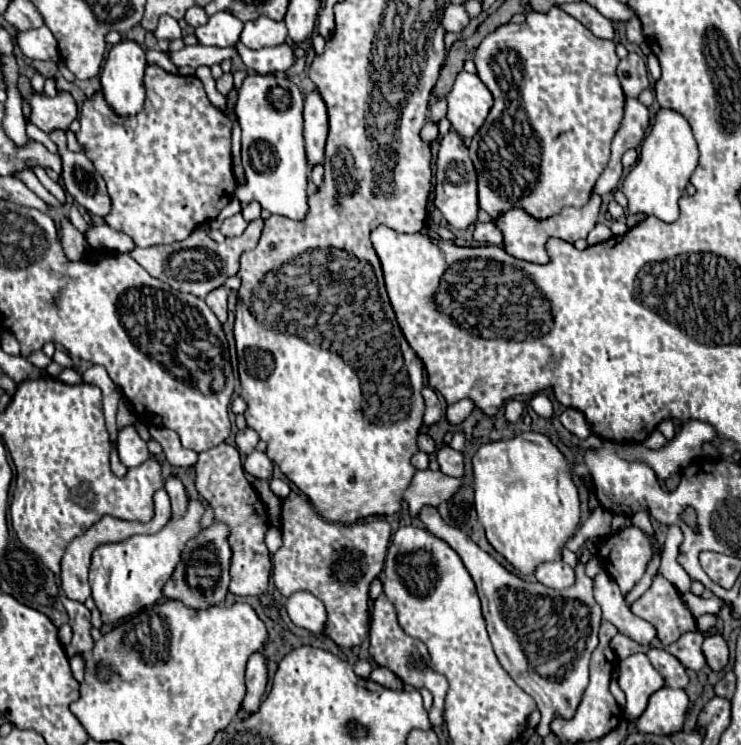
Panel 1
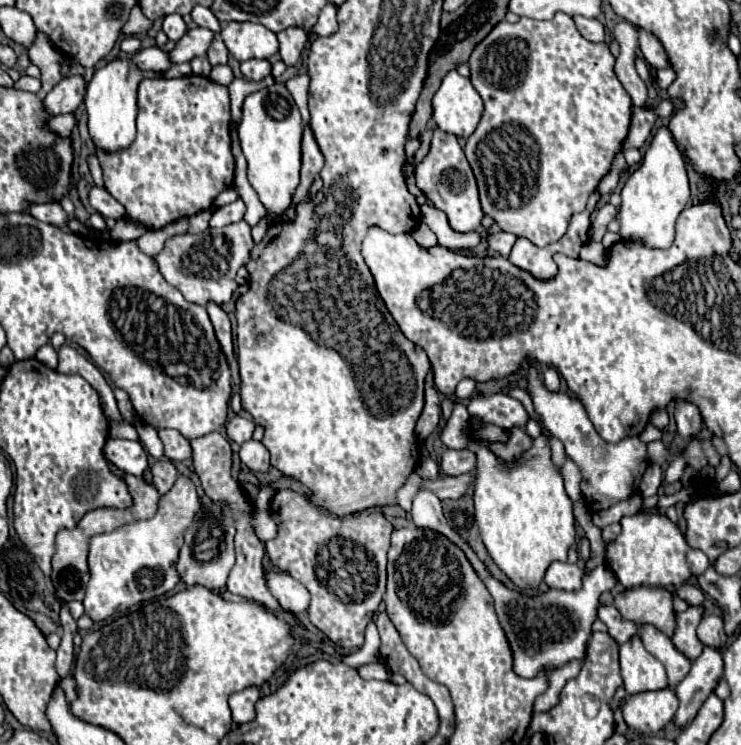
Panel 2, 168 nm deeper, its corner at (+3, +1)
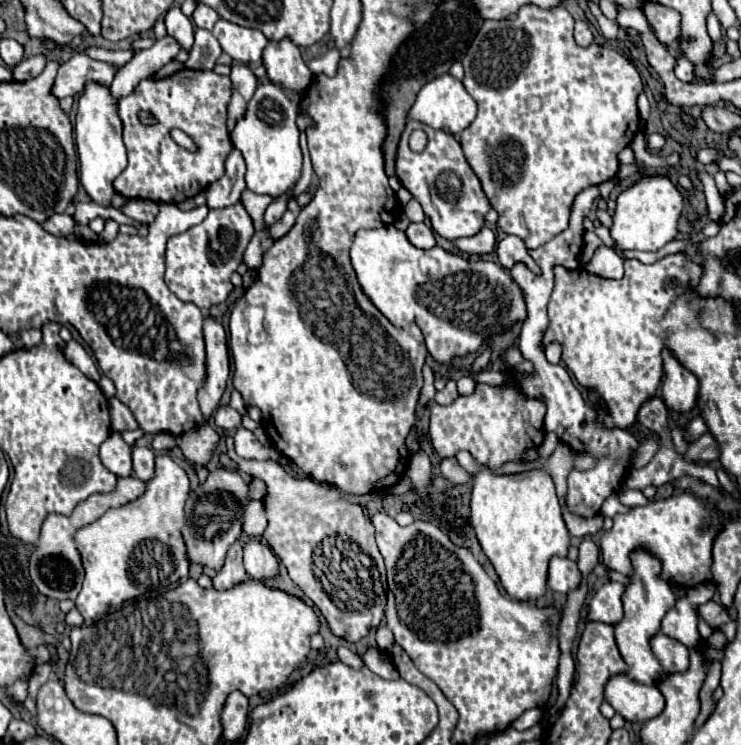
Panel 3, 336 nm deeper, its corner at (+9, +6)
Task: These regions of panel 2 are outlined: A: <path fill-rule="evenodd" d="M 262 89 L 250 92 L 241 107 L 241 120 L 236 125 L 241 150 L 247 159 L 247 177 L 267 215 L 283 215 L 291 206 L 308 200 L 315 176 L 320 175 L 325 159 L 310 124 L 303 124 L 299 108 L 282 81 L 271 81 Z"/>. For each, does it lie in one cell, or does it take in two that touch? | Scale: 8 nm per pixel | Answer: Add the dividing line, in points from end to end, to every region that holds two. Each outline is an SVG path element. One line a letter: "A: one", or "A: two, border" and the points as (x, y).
A: two, border (304, 126), (300, 141), (301, 165), (299, 169), (299, 183), (291, 200), (292, 205)

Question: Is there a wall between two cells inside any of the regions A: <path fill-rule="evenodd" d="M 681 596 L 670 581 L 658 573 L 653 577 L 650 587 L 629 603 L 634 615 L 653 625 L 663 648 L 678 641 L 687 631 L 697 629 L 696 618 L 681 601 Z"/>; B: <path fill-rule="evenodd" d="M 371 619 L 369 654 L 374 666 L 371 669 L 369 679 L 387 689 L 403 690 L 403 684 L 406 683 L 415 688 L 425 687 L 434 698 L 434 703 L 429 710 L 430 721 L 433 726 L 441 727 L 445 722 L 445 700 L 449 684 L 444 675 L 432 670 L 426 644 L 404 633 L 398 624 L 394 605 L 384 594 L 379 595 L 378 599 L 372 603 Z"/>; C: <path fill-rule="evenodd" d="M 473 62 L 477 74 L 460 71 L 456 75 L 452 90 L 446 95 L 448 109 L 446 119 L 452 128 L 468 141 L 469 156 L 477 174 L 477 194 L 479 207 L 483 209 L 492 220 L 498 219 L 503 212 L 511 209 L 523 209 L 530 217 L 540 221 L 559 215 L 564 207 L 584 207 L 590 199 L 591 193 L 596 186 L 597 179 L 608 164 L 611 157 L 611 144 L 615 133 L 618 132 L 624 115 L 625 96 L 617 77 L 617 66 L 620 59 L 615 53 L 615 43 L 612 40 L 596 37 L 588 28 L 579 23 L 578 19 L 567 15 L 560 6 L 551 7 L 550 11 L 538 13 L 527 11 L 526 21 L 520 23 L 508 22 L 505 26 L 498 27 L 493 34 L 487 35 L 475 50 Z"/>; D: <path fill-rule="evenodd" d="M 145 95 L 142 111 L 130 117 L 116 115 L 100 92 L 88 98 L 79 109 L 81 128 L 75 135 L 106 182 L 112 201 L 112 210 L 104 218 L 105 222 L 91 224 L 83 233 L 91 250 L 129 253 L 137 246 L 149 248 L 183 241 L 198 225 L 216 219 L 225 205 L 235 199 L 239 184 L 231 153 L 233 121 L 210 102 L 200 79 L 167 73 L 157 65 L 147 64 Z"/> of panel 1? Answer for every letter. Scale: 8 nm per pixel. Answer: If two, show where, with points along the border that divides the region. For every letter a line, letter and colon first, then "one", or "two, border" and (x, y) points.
A: one
B: two, border (374, 665), (389, 668), (403, 683)
C: two, border (477, 73), (477, 77), (492, 95), (492, 104), (483, 122), (469, 141)
D: two, border (105, 222), (113, 228), (125, 232), (137, 245)

